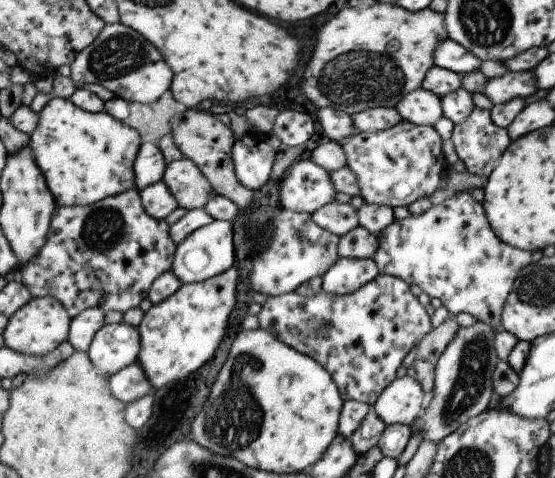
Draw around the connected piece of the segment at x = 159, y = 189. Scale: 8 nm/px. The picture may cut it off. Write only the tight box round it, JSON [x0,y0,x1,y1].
[140,179,181,219]

